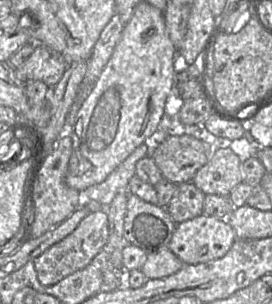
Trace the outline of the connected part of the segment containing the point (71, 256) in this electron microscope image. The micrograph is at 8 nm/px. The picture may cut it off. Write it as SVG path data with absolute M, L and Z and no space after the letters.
M107 209L89 213L71 234L33 260L41 285L52 286L72 273L84 269L105 248L108 237L109 221Z

